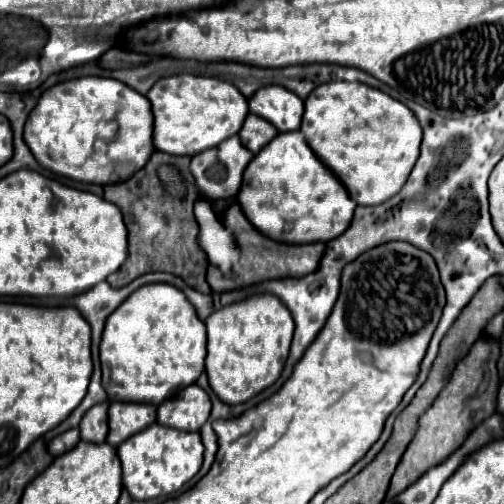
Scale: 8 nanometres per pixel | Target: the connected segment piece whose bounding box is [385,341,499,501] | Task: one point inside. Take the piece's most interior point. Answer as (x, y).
(470, 396)

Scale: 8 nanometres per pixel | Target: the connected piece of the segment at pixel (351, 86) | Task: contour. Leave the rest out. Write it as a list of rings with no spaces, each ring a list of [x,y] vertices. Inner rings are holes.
[[[331,81],[315,87],[305,99],[305,113],[299,131],[303,133],[311,151],[345,185],[349,197],[357,205],[379,205],[399,193],[419,157],[423,137],[417,117],[403,103],[379,89],[349,81]]]

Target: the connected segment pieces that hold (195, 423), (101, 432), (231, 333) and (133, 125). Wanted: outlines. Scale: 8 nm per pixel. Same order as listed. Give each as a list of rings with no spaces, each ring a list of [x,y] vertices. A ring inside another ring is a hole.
[[[189,385],[157,409],[157,421],[181,431],[199,431],[209,419],[211,399],[199,385]]]
[[[103,401],[103,405],[95,405],[93,409],[89,409],[81,423],[81,439],[83,441],[91,441],[91,443],[105,443],[107,439],[107,409],[109,409],[109,401]]]
[[[271,293],[249,295],[243,301],[225,305],[223,309],[211,313],[205,321],[207,325],[207,359],[205,371],[209,383],[221,401],[229,405],[245,403],[247,399],[261,393],[265,387],[273,385],[285,359],[289,355],[294,333],[294,321],[283,301]]]
[[[79,77],[45,89],[31,109],[25,141],[41,167],[85,183],[119,183],[139,171],[155,151],[147,97],[117,79]]]

